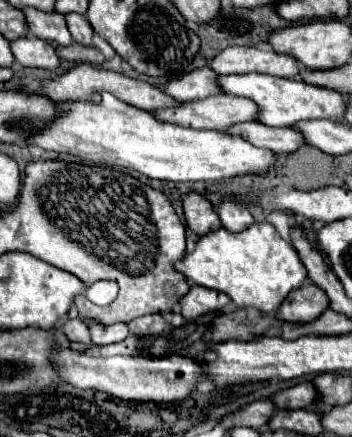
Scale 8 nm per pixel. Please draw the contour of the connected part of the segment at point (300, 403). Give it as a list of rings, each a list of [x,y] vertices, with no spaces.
[[[301,382],[301,384],[295,384],[291,388],[279,390],[271,400],[273,400],[275,408],[297,410],[297,408],[311,408],[315,398],[317,398],[317,392],[315,392],[313,384],[311,382]]]

